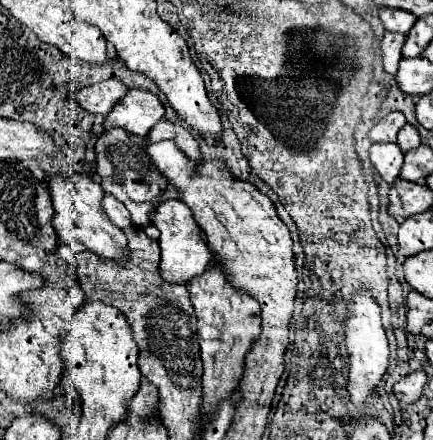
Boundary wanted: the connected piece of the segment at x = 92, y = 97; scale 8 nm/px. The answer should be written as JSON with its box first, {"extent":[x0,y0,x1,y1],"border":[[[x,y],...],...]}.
{"extent":[73,78,127,116],"border":[[[109,78],[105,82],[81,88],[79,92],[75,92],[73,98],[87,112],[105,116],[125,94],[127,94],[127,88],[123,88],[123,84],[119,84],[119,80]]]}

